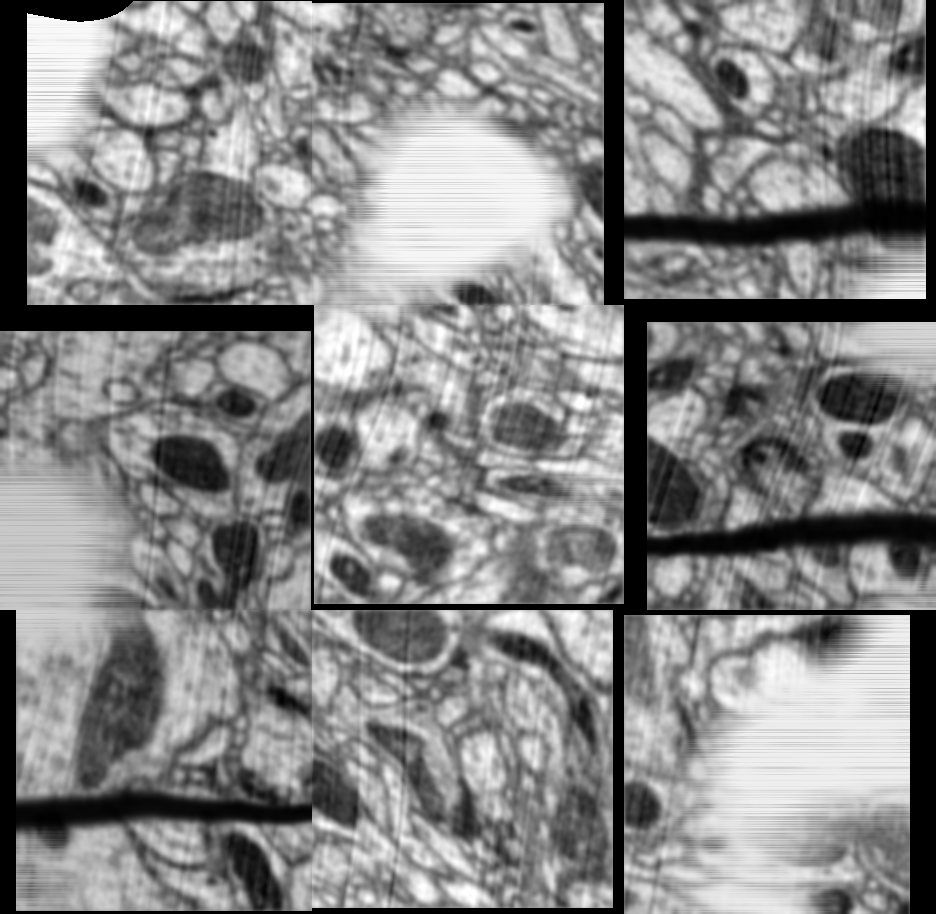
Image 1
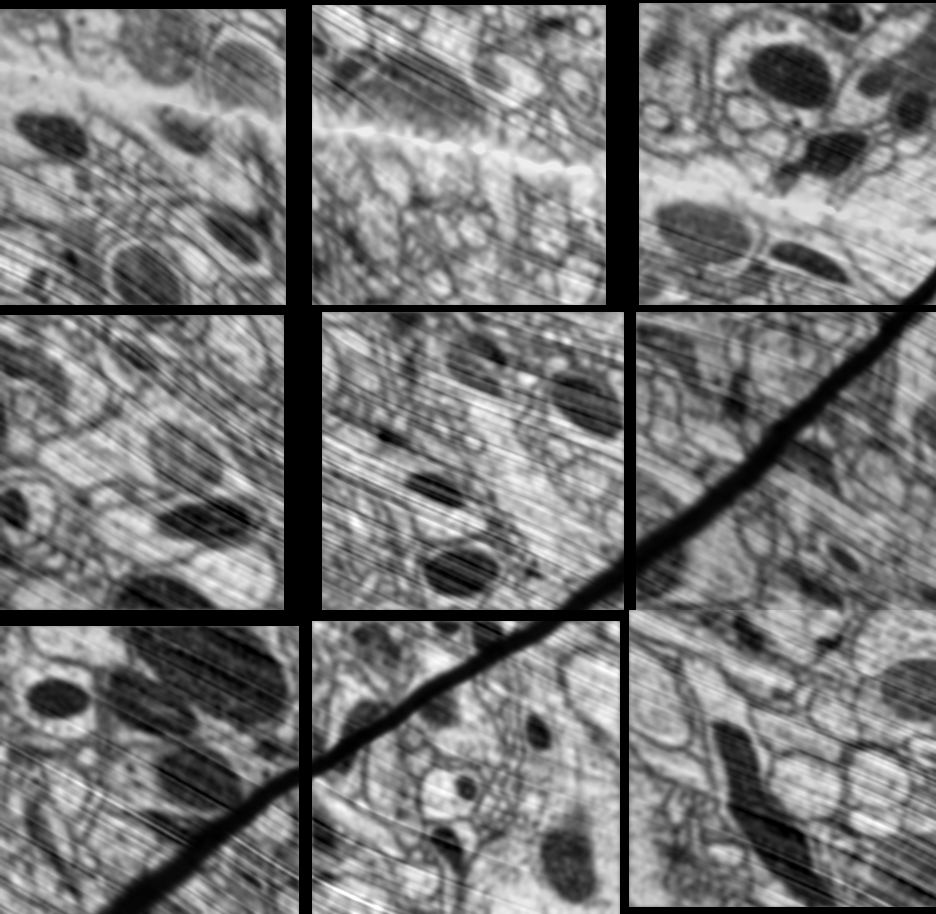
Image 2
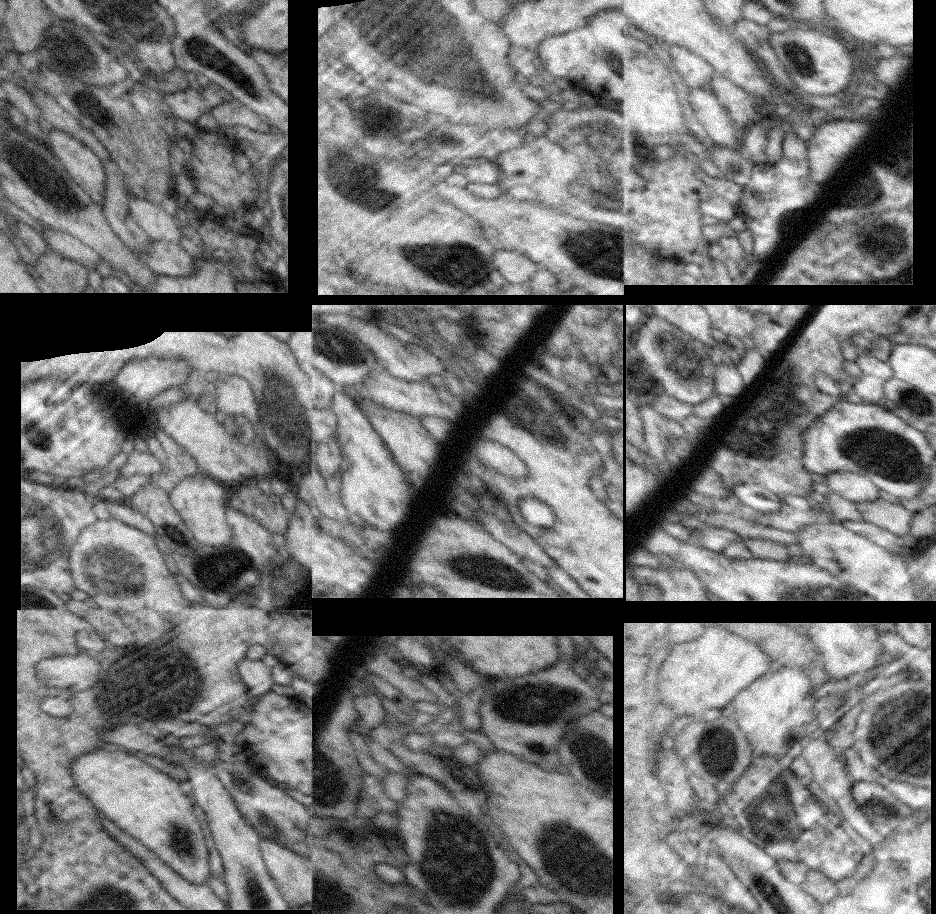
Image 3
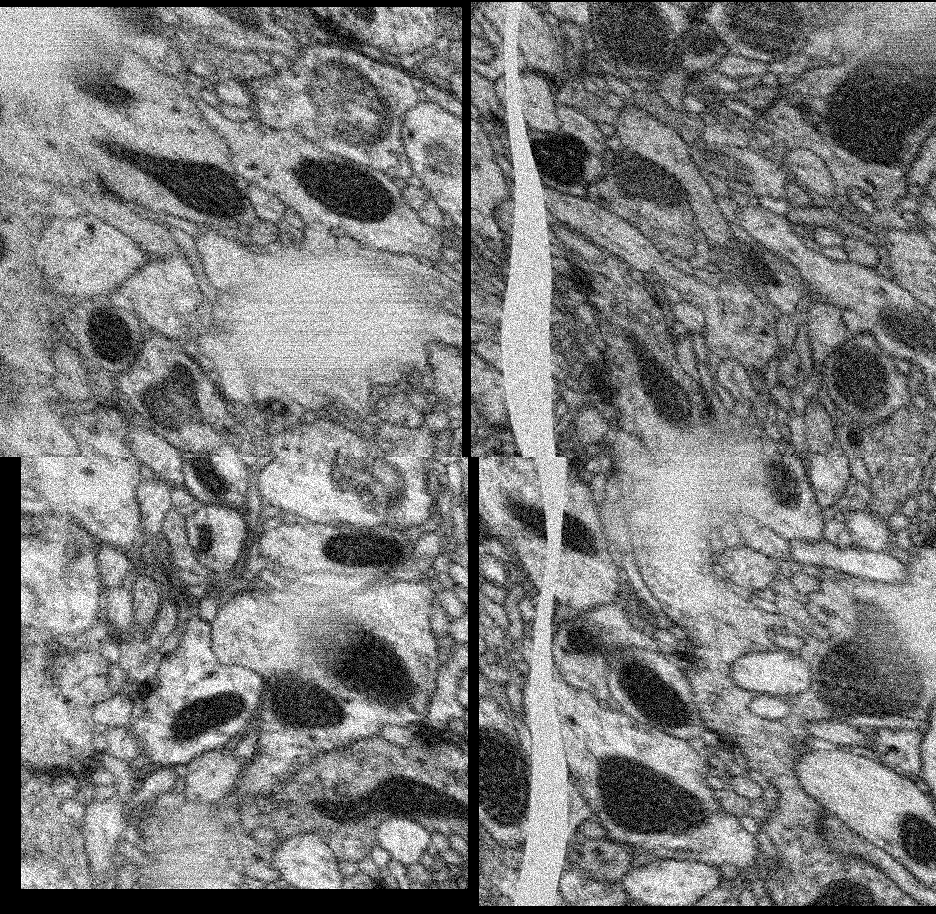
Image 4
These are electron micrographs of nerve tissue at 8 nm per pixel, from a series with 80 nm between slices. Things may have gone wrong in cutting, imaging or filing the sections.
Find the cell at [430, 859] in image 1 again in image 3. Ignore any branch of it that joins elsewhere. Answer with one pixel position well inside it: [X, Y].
[119, 211]

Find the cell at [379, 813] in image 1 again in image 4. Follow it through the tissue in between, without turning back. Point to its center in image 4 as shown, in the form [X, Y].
[830, 473]

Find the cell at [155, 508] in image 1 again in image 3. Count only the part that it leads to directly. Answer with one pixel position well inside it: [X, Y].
[854, 486]

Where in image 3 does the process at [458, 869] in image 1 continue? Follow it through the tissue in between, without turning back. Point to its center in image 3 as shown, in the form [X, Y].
[155, 222]

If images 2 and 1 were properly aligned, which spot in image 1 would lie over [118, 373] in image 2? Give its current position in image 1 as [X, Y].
[499, 504]

